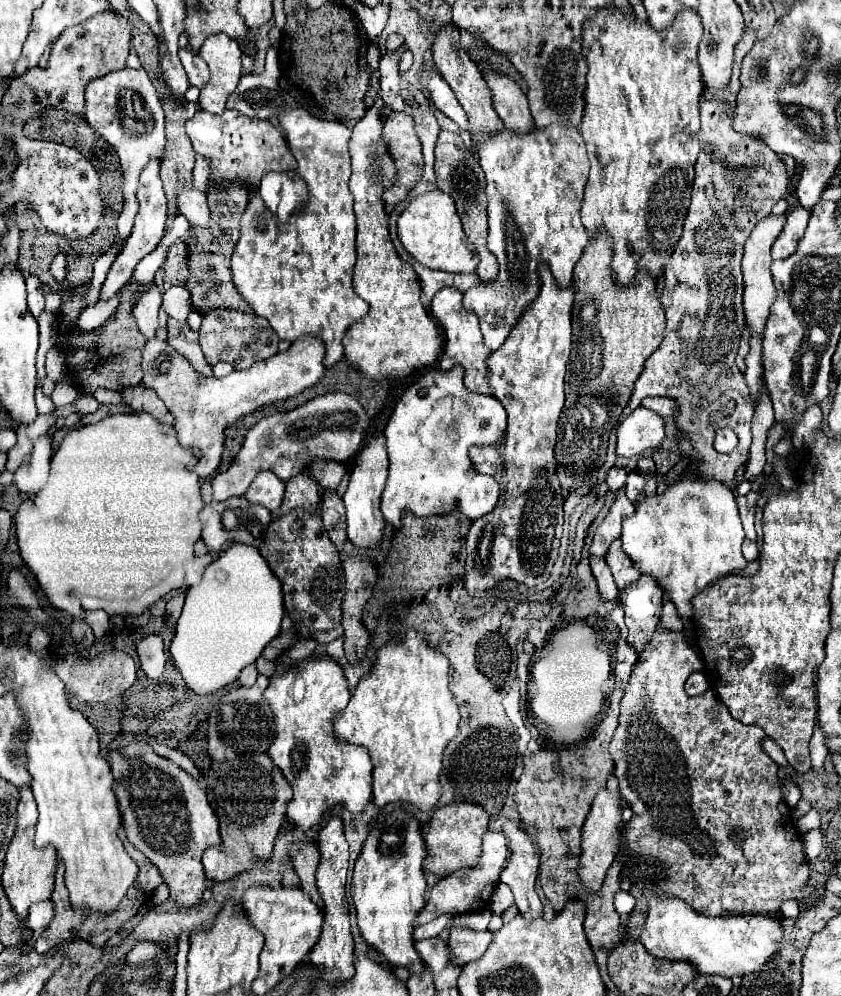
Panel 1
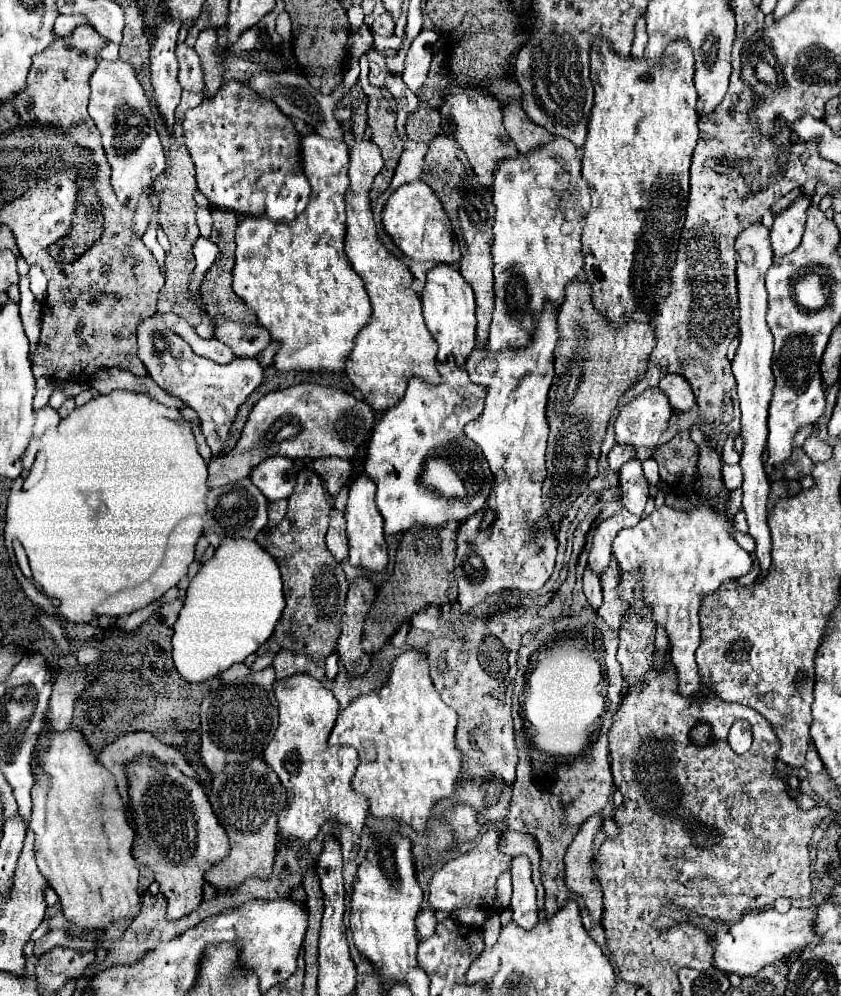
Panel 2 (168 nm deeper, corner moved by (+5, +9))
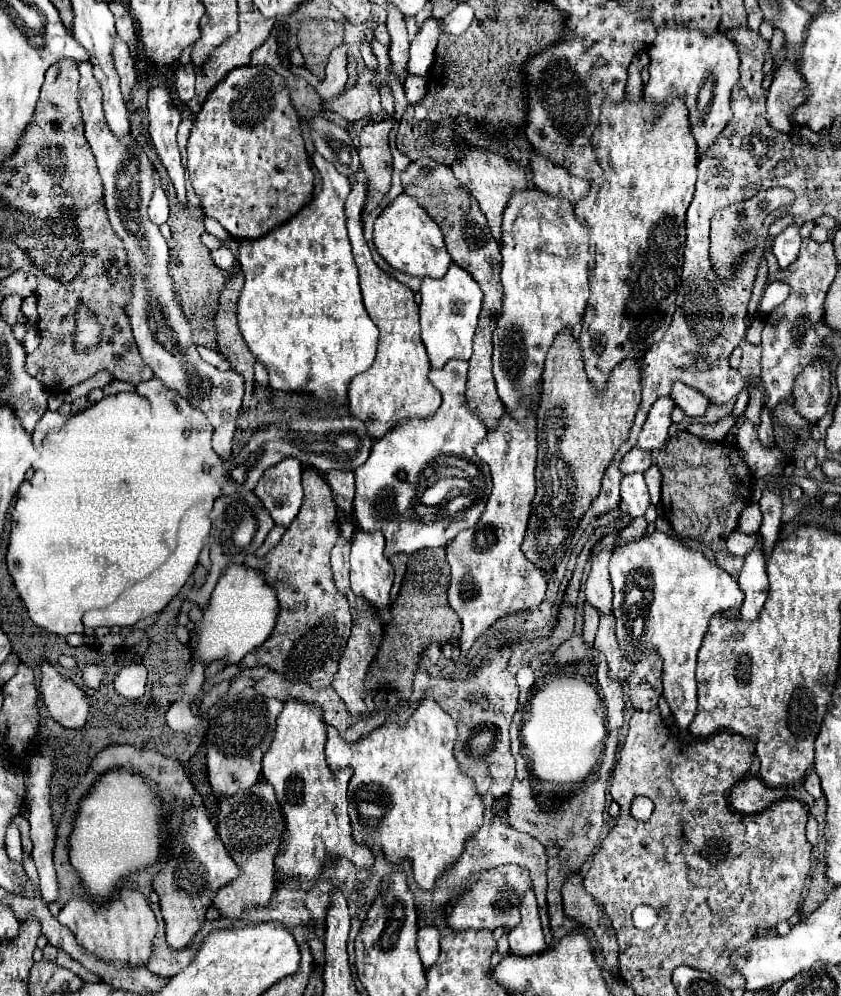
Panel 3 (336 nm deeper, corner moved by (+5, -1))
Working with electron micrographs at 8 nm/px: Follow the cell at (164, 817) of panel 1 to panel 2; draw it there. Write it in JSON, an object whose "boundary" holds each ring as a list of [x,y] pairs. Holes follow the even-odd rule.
{"boundary":[[[135,759],[127,767],[131,805],[141,837],[133,845],[133,857],[153,869],[155,881],[167,899],[167,919],[193,913],[203,897],[203,875],[229,855],[225,829],[219,825],[199,781],[189,779],[155,759]]]}

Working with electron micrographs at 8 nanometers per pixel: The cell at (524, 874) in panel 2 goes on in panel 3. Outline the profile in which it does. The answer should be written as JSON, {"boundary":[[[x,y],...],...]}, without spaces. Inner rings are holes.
{"boundary":[[[533,889],[525,893],[519,911],[521,911],[521,923],[509,931],[511,953],[533,955],[533,953],[543,951],[547,945],[545,945],[543,931],[541,931],[541,921],[539,921],[539,911],[537,911]]]}

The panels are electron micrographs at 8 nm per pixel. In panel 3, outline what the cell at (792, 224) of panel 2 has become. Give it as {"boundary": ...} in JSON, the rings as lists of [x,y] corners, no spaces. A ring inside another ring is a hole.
{"boundary":[[[793,223],[793,225],[785,227],[785,229],[775,237],[773,253],[775,253],[781,269],[787,269],[787,267],[797,259],[797,253],[799,253],[799,247],[801,247],[799,229],[801,229],[801,225]]]}

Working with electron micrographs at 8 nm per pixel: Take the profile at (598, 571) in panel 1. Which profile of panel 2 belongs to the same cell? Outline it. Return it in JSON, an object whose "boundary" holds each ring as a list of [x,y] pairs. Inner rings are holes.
{"boundary":[[[585,571],[585,575],[583,575],[583,593],[585,593],[589,605],[593,607],[593,611],[597,611],[599,605],[601,605],[603,595],[601,595],[599,579],[597,579],[597,575],[593,575],[591,571]]]}

